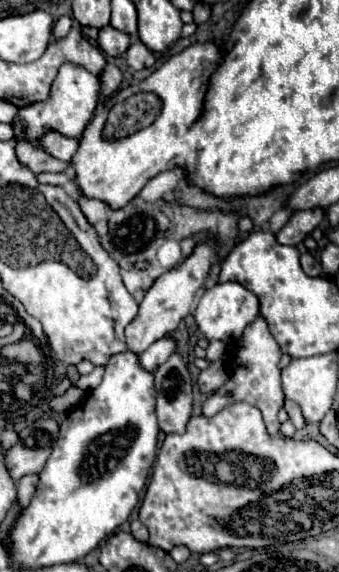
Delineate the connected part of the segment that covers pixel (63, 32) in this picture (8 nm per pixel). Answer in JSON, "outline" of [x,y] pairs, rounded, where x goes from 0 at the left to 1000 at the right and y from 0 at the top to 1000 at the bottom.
{"outline":[[[180,28],[180,31],[162,38],[162,49],[156,49],[156,56],[168,56],[162,70],[192,66],[192,63],[204,59],[204,52],[209,52],[209,31],[204,31],[204,28]]]}

